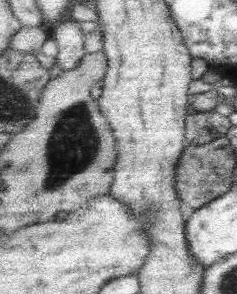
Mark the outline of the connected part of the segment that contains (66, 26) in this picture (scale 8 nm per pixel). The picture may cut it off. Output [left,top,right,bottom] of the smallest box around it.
[50,17,86,71]

